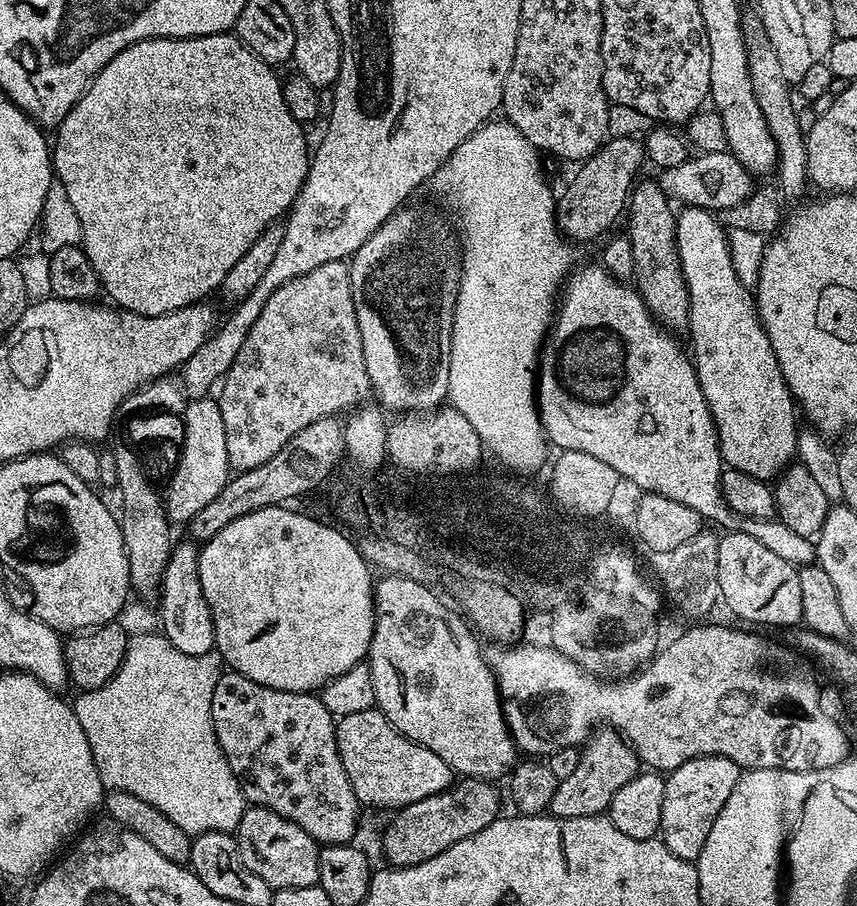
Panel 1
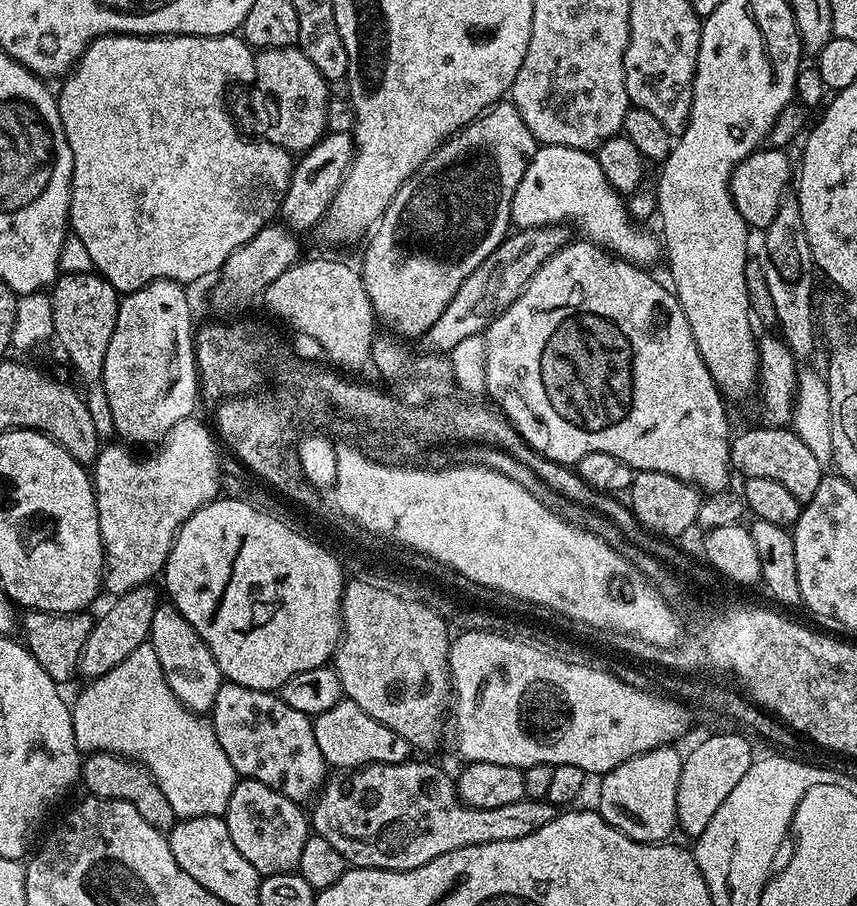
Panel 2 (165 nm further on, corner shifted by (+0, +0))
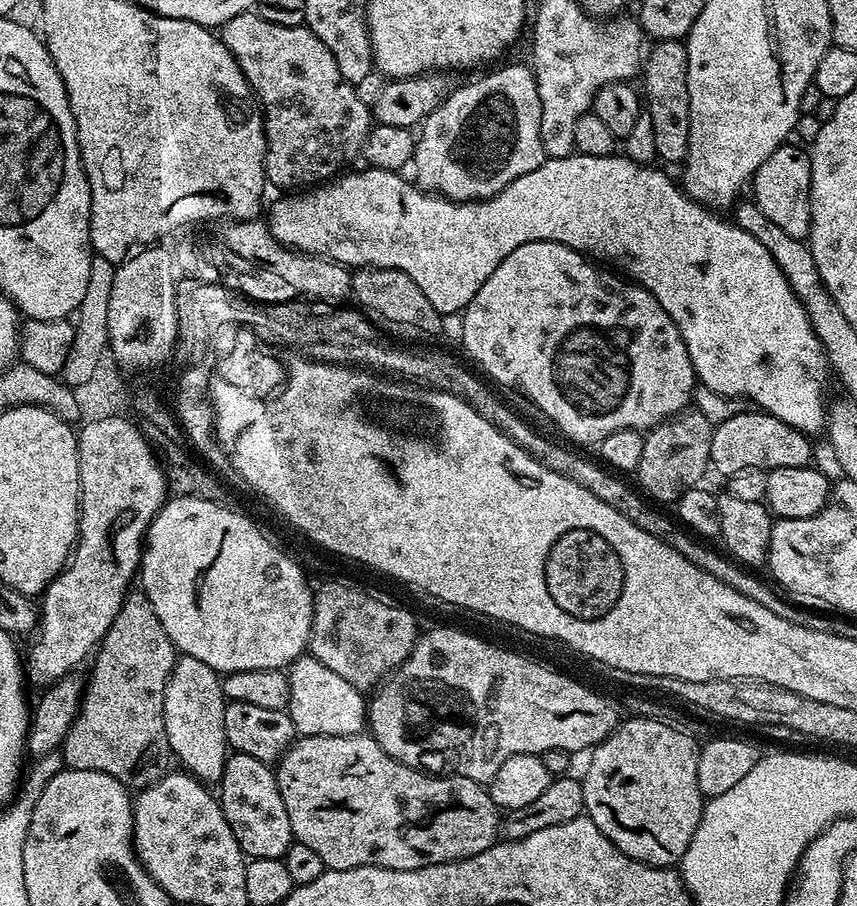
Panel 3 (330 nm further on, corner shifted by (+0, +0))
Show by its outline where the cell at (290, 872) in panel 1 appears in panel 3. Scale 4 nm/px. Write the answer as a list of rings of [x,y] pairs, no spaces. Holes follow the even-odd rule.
[[[232,752],[224,764],[218,799],[226,822],[230,822],[230,830],[234,830],[234,838],[238,838],[238,846],[245,857],[254,860],[284,859],[286,850],[294,843],[294,837],[290,814],[286,814],[286,802],[282,802],[275,771],[269,765],[258,758],[250,758],[250,754]]]

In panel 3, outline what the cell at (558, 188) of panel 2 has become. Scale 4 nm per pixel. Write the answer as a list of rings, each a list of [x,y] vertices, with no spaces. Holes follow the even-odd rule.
[[[573,154],[570,156],[557,156],[545,159],[538,170],[530,174],[522,174],[522,178],[514,178],[510,186],[506,186],[497,196],[491,196],[488,200],[447,200],[445,196],[438,196],[434,192],[425,192],[423,188],[417,186],[411,179],[403,180],[400,172],[387,172],[381,168],[364,166],[361,172],[352,172],[349,176],[345,174],[337,175],[335,178],[319,185],[309,187],[299,194],[284,194],[281,200],[276,200],[272,204],[272,209],[268,212],[266,223],[272,232],[272,237],[285,244],[297,252],[305,252],[307,256],[323,256],[326,260],[334,260],[337,264],[343,264],[349,269],[357,268],[396,268],[399,272],[405,272],[410,278],[414,278],[414,283],[418,290],[426,296],[434,308],[440,312],[444,318],[449,318],[455,314],[463,313],[468,303],[482,290],[486,278],[498,270],[498,266],[518,246],[526,246],[526,242],[535,240],[549,240],[565,244],[574,249],[575,252],[582,252],[589,258],[595,258],[600,262],[607,262],[613,269],[619,270],[625,277],[631,278],[640,287],[647,290],[655,300],[660,303],[662,310],[670,314],[674,326],[682,334],[682,342],[686,342],[686,350],[690,354],[690,362],[696,371],[697,381],[703,387],[716,392],[720,396],[731,398],[741,398],[745,396],[748,400],[753,400],[757,409],[770,413],[774,418],[794,426],[798,431],[805,434],[813,434],[825,427],[826,424],[826,399],[824,400],[824,383],[830,380],[830,365],[828,357],[824,355],[824,347],[821,346],[819,338],[814,334],[810,318],[804,309],[804,303],[794,294],[786,274],[770,258],[770,250],[754,238],[754,234],[746,234],[731,219],[723,220],[723,215],[717,214],[713,209],[705,208],[688,197],[687,192],[679,183],[676,184],[664,172],[659,172],[656,166],[647,164],[636,164],[629,160],[624,154],[613,154],[611,156],[582,156]]]

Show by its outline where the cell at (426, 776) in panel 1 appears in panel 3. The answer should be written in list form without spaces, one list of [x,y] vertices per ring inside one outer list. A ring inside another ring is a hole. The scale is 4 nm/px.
[[[302,654],[297,660],[293,660],[287,674],[290,694],[286,711],[300,736],[358,736],[365,731],[365,697],[360,697],[363,696],[361,689],[346,682],[346,678],[341,678],[339,674],[334,674],[334,670],[322,666],[322,662],[318,662],[311,654]]]

